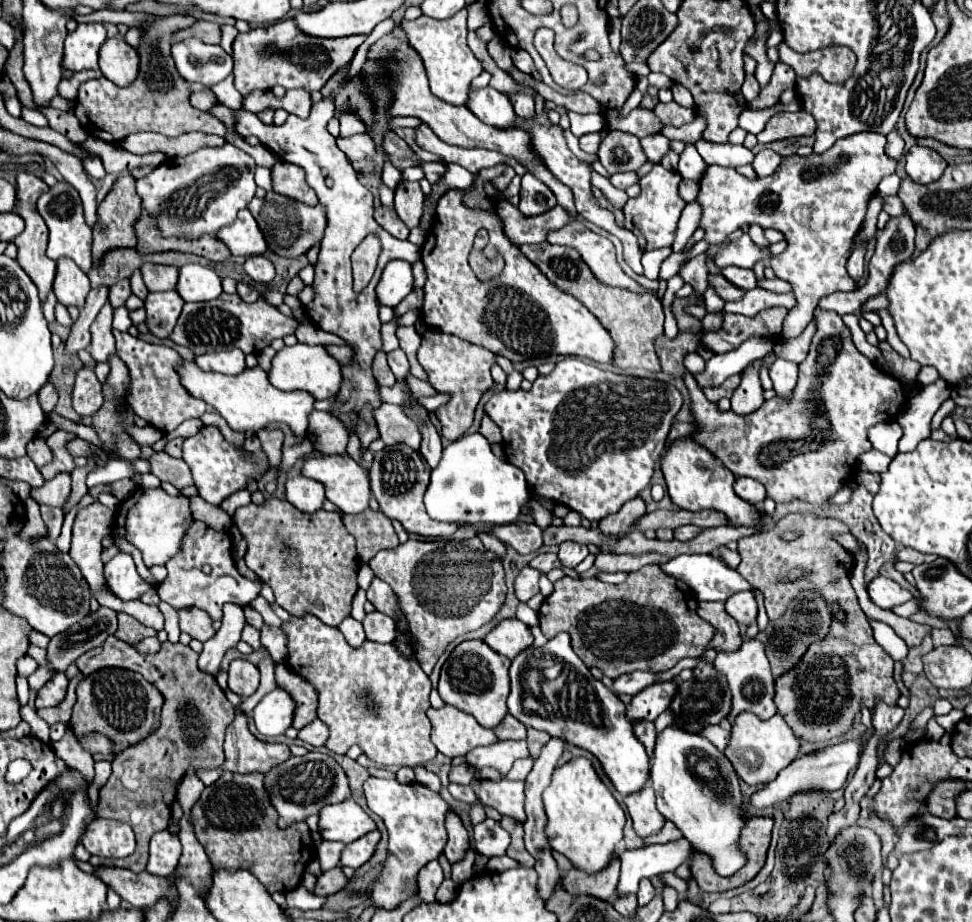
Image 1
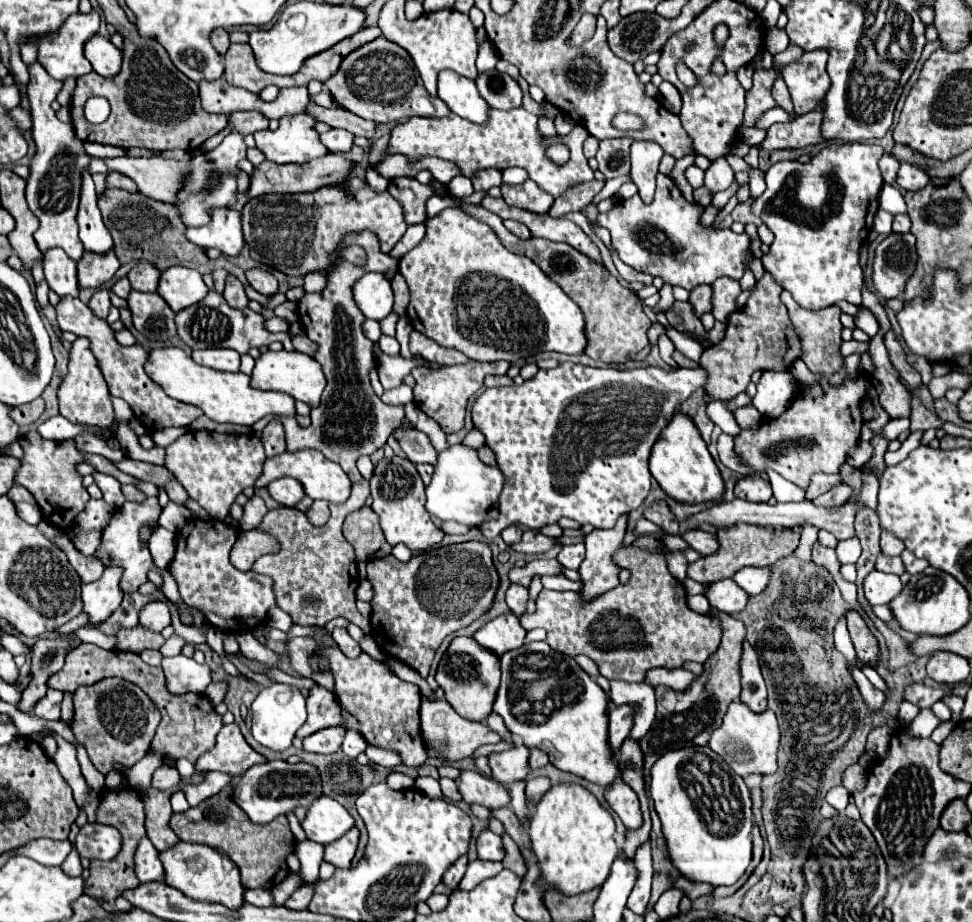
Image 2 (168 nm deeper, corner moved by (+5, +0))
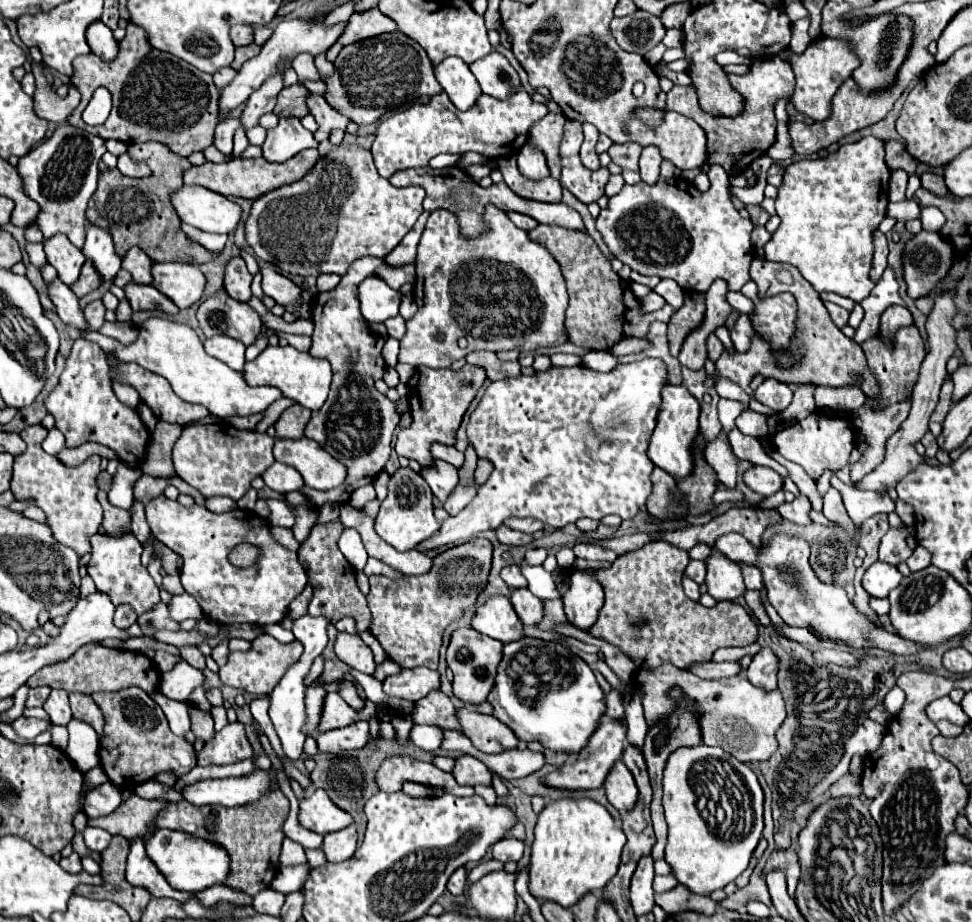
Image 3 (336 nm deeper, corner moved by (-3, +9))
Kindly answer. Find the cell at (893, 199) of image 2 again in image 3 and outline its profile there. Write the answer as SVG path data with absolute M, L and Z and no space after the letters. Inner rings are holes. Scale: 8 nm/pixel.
M923 206L921 208L921 222L923 222L923 228L925 230L931 230L931 232L937 232L941 226L943 226L943 222L945 222L945 216L941 214L941 210L937 210L937 208L931 208L931 206Z

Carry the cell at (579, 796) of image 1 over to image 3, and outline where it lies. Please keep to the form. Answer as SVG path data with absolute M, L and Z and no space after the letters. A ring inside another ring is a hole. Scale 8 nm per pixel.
M559 798L549 802L541 810L535 826L529 868L531 894L537 900L573 906L583 894L607 886L619 868L623 844L623 830L615 828L613 816L593 798Z

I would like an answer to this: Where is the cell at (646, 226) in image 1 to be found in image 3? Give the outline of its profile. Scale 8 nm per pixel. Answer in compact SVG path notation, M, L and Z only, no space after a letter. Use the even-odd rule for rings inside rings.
M711 164L707 176L711 180L711 188L707 192L699 192L693 184L681 178L659 178L655 186L639 182L635 186L625 186L617 196L611 196L609 206L601 210L597 218L597 230L615 258L641 274L673 278L685 292L707 292L715 278L727 280L731 290L741 290L741 286L749 280L749 266L753 260L753 224L751 220L743 220L731 204L727 172L721 166Z

